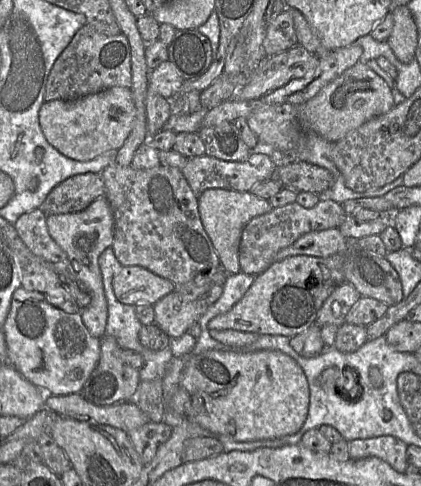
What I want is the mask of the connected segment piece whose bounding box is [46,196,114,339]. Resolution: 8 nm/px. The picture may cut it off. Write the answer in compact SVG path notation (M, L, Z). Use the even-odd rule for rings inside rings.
M105 196L99 197L81 212L47 215L46 222L50 236L61 247L67 256L68 263L74 273L74 279L80 282L90 295L91 302L82 310L81 318L89 333L93 337L100 339L105 335L108 307L98 259L106 248L111 247L114 240L114 215L111 206Z

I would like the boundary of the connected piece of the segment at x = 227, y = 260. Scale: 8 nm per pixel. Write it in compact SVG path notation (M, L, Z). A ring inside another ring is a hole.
M211 188L205 190L198 197L198 209L201 222L219 256L222 268L228 274L241 272L239 264L239 246L244 227L251 219L268 213L272 208L268 200L259 198L250 191L239 192Z

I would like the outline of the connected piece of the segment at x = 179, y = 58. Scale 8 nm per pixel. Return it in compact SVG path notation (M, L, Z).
M197 29L176 30L167 51L169 61L184 80L203 75L213 61L211 43Z

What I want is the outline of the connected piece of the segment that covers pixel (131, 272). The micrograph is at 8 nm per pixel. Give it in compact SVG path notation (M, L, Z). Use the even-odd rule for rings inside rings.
M123 266L114 277L112 286L115 297L121 303L132 306L154 305L177 289L172 281L141 266Z

